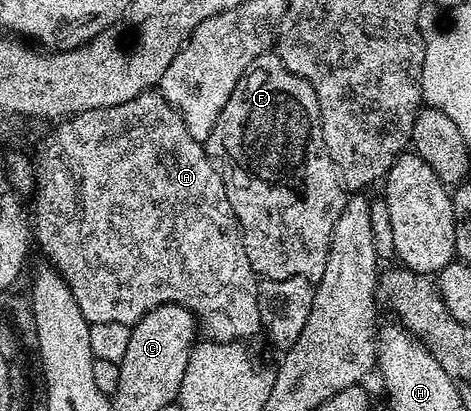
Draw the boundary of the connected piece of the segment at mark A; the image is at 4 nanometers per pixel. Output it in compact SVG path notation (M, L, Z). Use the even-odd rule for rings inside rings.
M155 89L141 90L134 100L126 100L122 104L114 104L110 108L98 108L90 112L74 114L65 118L52 130L52 135L44 142L40 150L40 163L35 163L36 214L34 210L34 242L47 261L66 280L70 292L74 292L74 300L78 300L78 308L82 308L82 316L86 316L89 324L133 324L145 318L154 308L159 306L181 306L196 315L199 329L205 339L214 342L243 343L244 338L252 338L261 333L260 313L258 312L258 292L260 282L250 264L250 256L246 256L244 234L240 230L238 220L234 216L234 208L230 208L226 179L211 158L207 149L186 128L180 113L164 99L163 94Z

